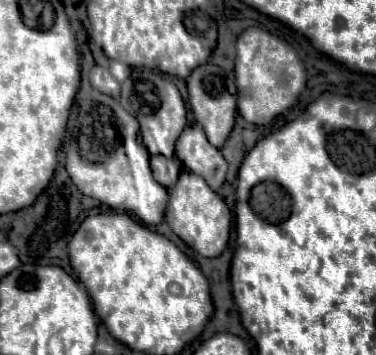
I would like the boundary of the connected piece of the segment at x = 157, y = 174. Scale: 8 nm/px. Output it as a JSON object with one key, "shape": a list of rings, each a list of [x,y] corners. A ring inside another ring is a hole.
{"shape":[[[152,156],[150,158],[150,166],[152,166],[152,172],[154,172],[154,178],[162,186],[170,188],[172,184],[170,184],[170,176],[168,176],[168,160],[164,156]]]}

